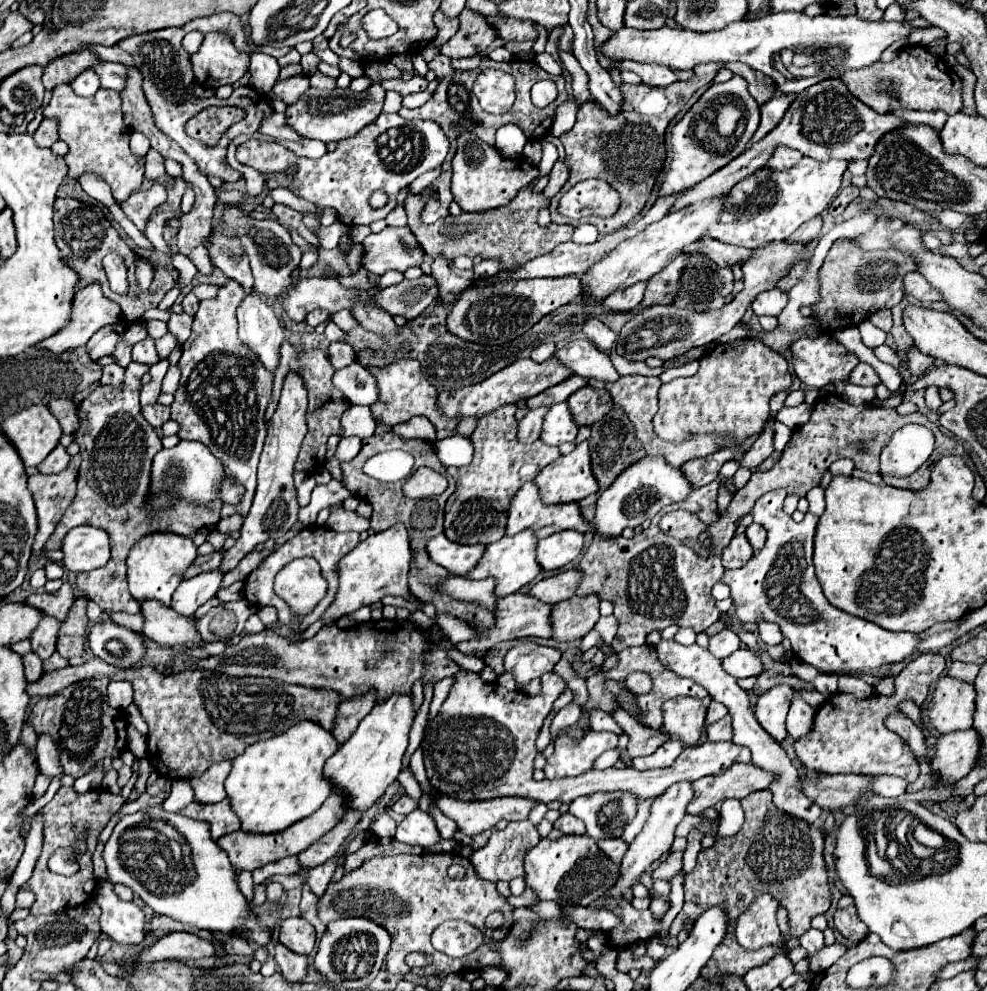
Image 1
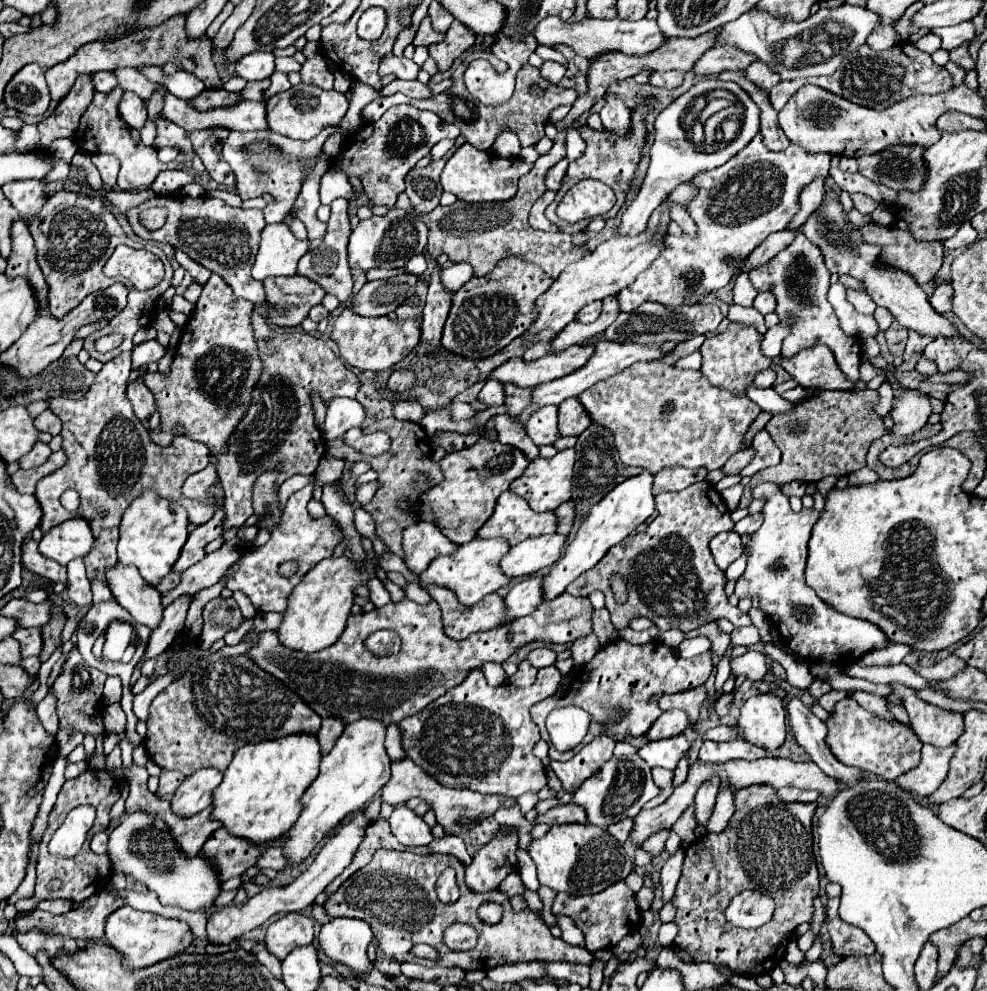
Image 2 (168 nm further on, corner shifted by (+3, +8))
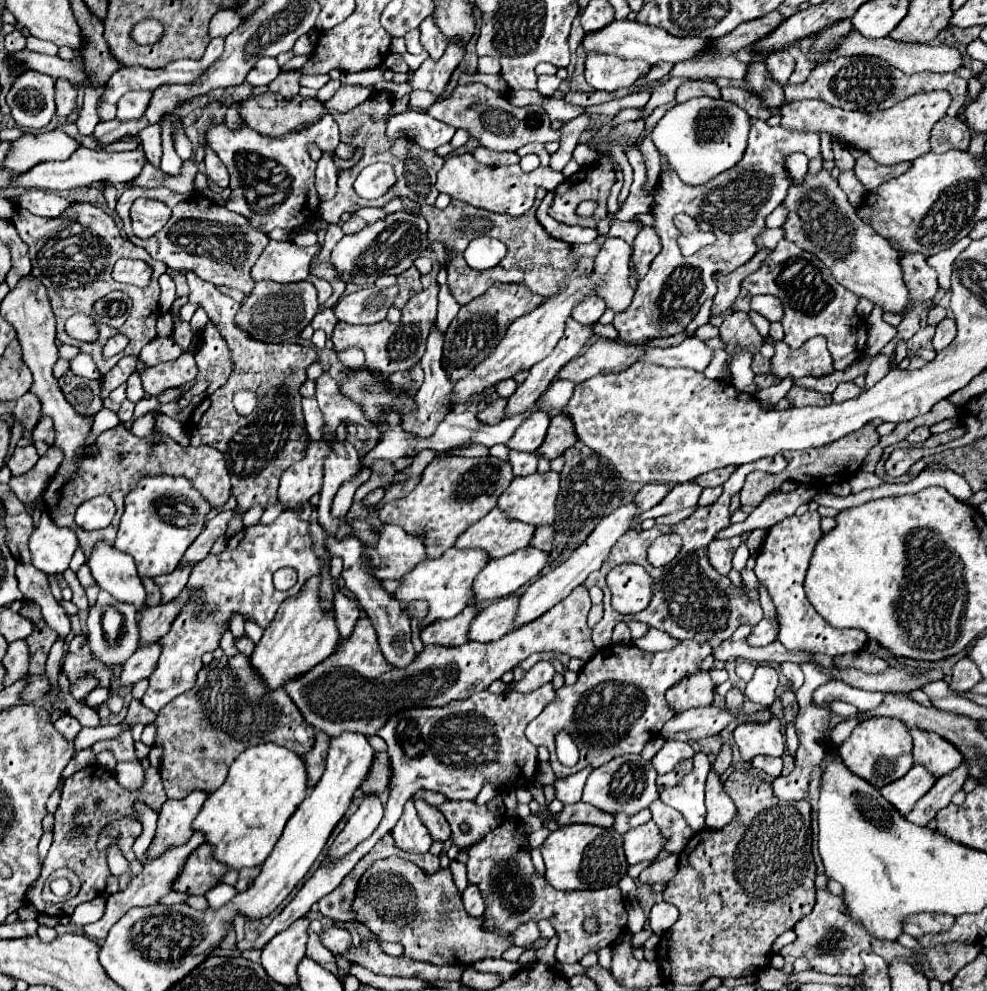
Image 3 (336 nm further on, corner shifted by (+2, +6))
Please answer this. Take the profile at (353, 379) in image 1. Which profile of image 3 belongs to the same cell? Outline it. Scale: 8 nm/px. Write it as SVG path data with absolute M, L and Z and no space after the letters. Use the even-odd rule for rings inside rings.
M510 451L510 465L512 465L514 477L524 477L524 475L530 475L532 471L536 471L538 457L534 453Z

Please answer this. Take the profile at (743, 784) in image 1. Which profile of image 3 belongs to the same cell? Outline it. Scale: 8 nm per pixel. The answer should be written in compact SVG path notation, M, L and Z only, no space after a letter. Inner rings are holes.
M648 821L624 835L624 855L628 865L636 865L646 859L656 859L660 855L662 837L658 837L658 827Z

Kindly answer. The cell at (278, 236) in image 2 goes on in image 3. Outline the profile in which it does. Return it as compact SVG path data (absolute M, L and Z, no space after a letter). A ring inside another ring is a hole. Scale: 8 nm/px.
M270 241L252 267L252 279L276 283L306 281L310 273L310 261L316 251L318 245L298 247L292 241Z

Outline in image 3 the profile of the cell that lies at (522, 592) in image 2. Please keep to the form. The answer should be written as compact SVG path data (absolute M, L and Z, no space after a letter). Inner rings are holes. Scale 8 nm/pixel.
M506 597L482 609L470 623L468 639L490 643L490 641L498 641L500 637L504 637L512 629L510 623L514 619L516 607L518 607L518 597Z

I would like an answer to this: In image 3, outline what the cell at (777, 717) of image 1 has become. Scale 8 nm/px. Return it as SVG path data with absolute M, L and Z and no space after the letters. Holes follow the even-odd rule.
M776 717L770 723L744 723L734 729L734 741L740 749L744 763L752 763L758 755L782 757L786 749L786 739L780 731L780 721Z

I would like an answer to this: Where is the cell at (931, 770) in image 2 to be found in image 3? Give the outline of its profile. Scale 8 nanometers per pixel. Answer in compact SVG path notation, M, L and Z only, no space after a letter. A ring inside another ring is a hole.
M914 765L906 777L882 787L880 793L890 805L894 805L900 811L900 815L906 817L912 811L914 803L920 797L924 797L932 789L932 785L934 781L930 779L928 771L924 767Z

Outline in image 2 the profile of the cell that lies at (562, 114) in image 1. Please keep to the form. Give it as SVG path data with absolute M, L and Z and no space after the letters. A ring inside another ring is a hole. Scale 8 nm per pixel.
M569 127L569 129L567 129L565 145L567 145L567 157L569 157L571 161L577 159L577 157L581 157L583 151L585 151L585 141L581 139L581 135L577 133L575 127Z

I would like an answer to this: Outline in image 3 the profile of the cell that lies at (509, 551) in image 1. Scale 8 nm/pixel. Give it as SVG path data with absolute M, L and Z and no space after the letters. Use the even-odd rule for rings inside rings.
M454 547L454 549L446 551L442 557L426 559L426 561L418 563L412 571L408 571L400 581L400 587L392 593L392 597L398 601L424 599L428 603L428 613L426 613L426 619L422 621L422 627L420 627L420 629L424 629L430 623L458 615L466 607L466 603L470 601L470 583L476 579L478 571L482 571L482 567L488 561L490 559L484 551Z

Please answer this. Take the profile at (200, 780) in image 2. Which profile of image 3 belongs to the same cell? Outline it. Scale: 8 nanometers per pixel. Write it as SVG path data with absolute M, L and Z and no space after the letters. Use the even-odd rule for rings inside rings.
M192 791L182 801L174 801L174 799L166 801L166 807L162 807L162 815L158 817L158 829L156 829L154 841L140 859L142 865L148 859L160 857L170 847L180 847L180 845L188 843L188 839L194 833L194 831L190 831L190 823L198 815L204 799L206 799L204 791L196 791L196 793Z

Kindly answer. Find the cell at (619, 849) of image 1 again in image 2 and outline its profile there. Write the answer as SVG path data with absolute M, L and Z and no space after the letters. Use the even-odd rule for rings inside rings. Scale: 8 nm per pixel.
M625 819L625 821L621 821L621 823L611 825L607 831L609 831L609 833L613 833L613 837L615 837L617 841L621 841L621 845L623 845L623 843L625 843L625 839L629 837L631 827L633 827L633 819Z

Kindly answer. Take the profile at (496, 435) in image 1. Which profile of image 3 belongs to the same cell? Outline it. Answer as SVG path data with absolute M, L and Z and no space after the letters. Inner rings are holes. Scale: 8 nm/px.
M436 459L424 469L422 481L410 495L382 505L378 519L382 523L400 525L408 535L422 535L426 557L436 559L454 547L458 535L496 507L498 495L502 495L512 479L512 467L500 459Z

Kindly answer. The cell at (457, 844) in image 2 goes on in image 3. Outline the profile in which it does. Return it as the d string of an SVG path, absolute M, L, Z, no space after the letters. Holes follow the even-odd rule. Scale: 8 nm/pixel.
M452 861L450 863L450 871L452 871L452 877L454 877L454 883L458 885L458 891L462 893L468 885L468 879L466 879L466 865L464 863L458 863L458 861Z

